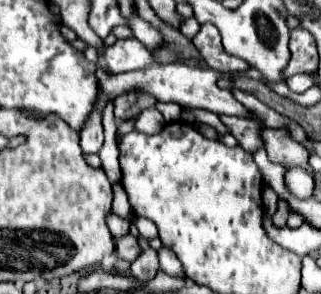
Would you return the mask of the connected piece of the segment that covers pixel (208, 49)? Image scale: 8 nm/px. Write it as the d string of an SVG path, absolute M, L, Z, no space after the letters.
M208 23L202 25L200 33L192 39L192 43L210 69L216 69L222 73L234 73L234 71L250 69L248 63L244 63L242 59L232 57L224 51L224 47L220 43L220 33L214 25L208 25Z

